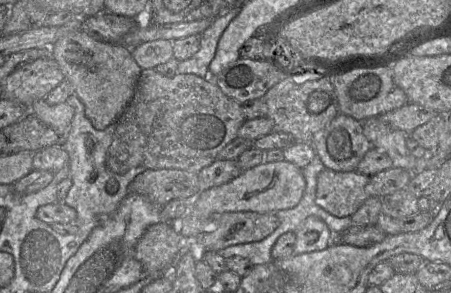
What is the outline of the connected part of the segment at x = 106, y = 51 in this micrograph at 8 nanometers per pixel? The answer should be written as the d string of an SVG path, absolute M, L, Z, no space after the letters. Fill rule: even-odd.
M78 30L60 38L47 49L83 103L85 115L92 126L96 130L104 130L115 124L130 103L142 71L131 54L131 48L96 40Z

